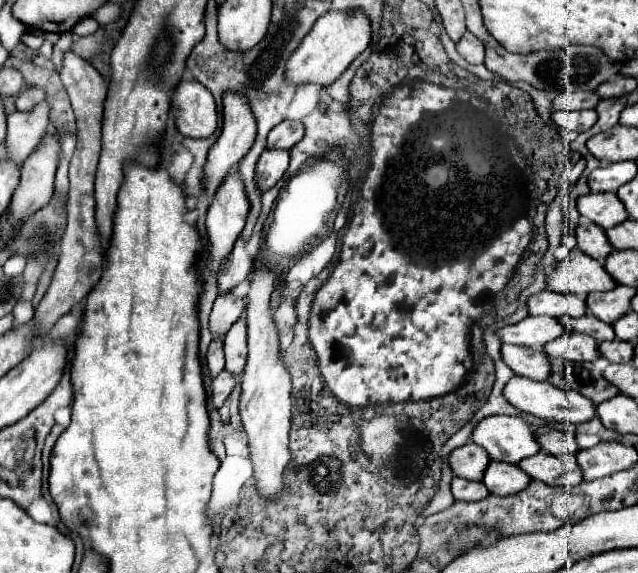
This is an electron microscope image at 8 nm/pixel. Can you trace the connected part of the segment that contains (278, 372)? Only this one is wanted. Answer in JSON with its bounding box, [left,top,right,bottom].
[239,265,291,499]

